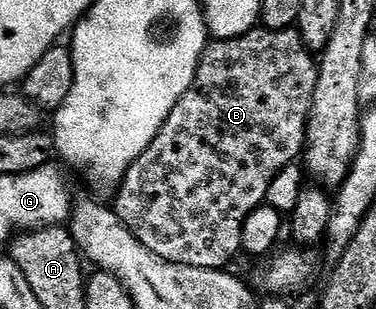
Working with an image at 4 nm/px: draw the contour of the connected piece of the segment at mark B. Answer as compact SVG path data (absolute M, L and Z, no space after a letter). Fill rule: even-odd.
M255 28L249 30L244 36L239 38L224 38L214 40L202 51L202 56L198 60L198 71L194 77L194 85L172 108L168 120L160 128L160 132L152 140L148 149L136 159L128 168L128 172L122 177L120 185L117 187L118 199L112 202L112 209L120 216L120 220L148 248L148 252L156 252L164 260L172 260L172 264L188 264L192 268L212 268L221 270L229 267L230 261L242 250L242 233L244 224L248 220L250 213L266 201L266 193L272 184L272 180L283 170L291 165L294 158L303 153L306 146L306 125L310 119L310 109L314 103L314 93L316 92L316 80L318 79L318 62L315 55L306 47L302 37L298 35L297 29L288 30L267 30L265 28Z

